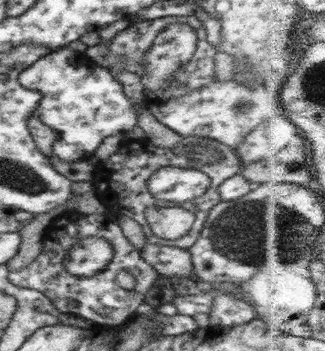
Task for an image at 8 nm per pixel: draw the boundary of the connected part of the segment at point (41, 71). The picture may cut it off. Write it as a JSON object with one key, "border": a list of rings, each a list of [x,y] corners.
{"border":[[[63,47],[54,49],[25,68],[16,80],[21,87],[42,93],[33,116],[54,131],[52,155],[64,164],[88,160],[107,136],[128,132],[137,123],[134,103],[124,95],[114,72],[85,53]]]}

